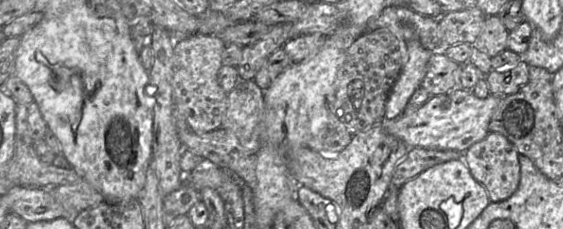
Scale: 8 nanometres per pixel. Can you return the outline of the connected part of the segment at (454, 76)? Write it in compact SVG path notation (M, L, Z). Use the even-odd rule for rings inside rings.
M433 53L420 87L431 96L455 89L459 87L461 68L461 63L450 59L445 53Z

